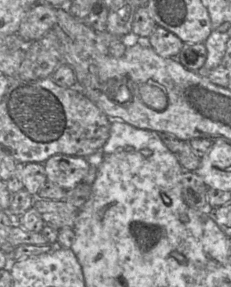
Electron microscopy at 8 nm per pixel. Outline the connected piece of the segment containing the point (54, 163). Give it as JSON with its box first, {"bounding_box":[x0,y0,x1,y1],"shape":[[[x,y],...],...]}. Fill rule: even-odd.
{"bounding_box":[44,154,96,190],"shape":[[[57,154],[44,162],[47,182],[52,182],[65,190],[80,183],[92,184],[96,176],[96,163],[87,158]]]}

